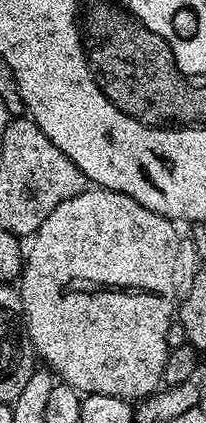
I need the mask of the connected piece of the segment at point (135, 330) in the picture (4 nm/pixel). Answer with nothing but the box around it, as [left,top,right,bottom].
[18,186,180,402]

